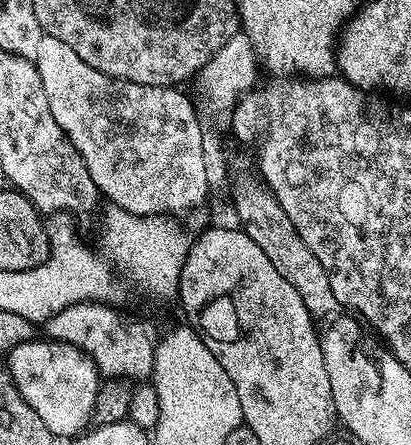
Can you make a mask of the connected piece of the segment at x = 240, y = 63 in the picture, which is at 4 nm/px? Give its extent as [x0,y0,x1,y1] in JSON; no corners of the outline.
[195,31,259,191]

